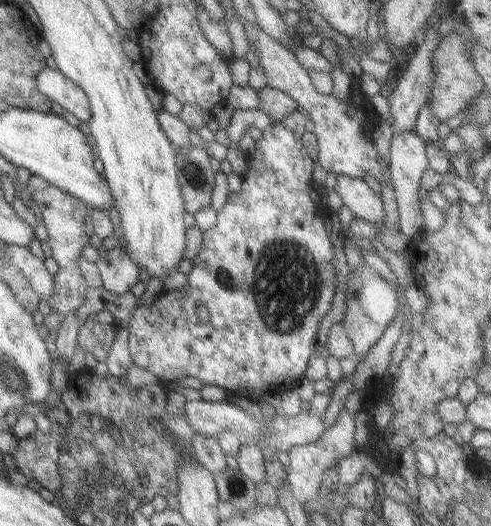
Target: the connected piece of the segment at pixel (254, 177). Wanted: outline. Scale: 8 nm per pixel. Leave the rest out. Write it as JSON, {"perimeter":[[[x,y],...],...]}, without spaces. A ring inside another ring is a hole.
{"perimeter":[[[294,111],[290,116],[279,121],[274,121],[256,141],[256,153],[248,155],[248,168],[244,177],[244,186],[240,193],[244,193],[241,200],[238,194],[230,194],[222,209],[217,210],[217,223],[210,230],[203,231],[202,248],[194,259],[191,272],[188,273],[188,286],[181,290],[165,290],[164,295],[152,303],[150,307],[136,307],[129,322],[129,354],[133,365],[154,374],[162,383],[186,377],[197,378],[202,385],[218,386],[224,390],[245,392],[248,396],[258,398],[268,393],[284,392],[287,389],[294,390],[295,386],[305,377],[310,356],[315,353],[315,343],[319,330],[318,322],[330,312],[332,299],[336,287],[340,286],[340,279],[335,276],[333,262],[333,249],[324,218],[319,217],[318,203],[312,198],[312,171],[313,160],[303,146],[302,136],[306,132],[304,124],[306,117],[299,111]],[[205,306],[210,311],[210,321],[200,321],[196,315],[196,308]]]}

